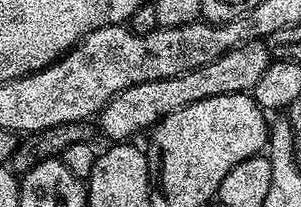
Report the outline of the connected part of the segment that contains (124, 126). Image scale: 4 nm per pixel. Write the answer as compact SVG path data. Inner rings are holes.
M252 41L243 43L243 47L235 47L235 51L227 51L227 55L219 55L215 63L203 63L203 67L195 67L195 71L187 71L171 79L159 79L151 83L139 83L135 87L126 87L101 108L101 129L110 137L110 142L125 143L133 139L140 129L148 130L177 109L187 107L191 103L199 103L199 99L211 99L215 95L249 93L255 87L255 83L259 83L263 71L267 71L270 60L265 42Z

